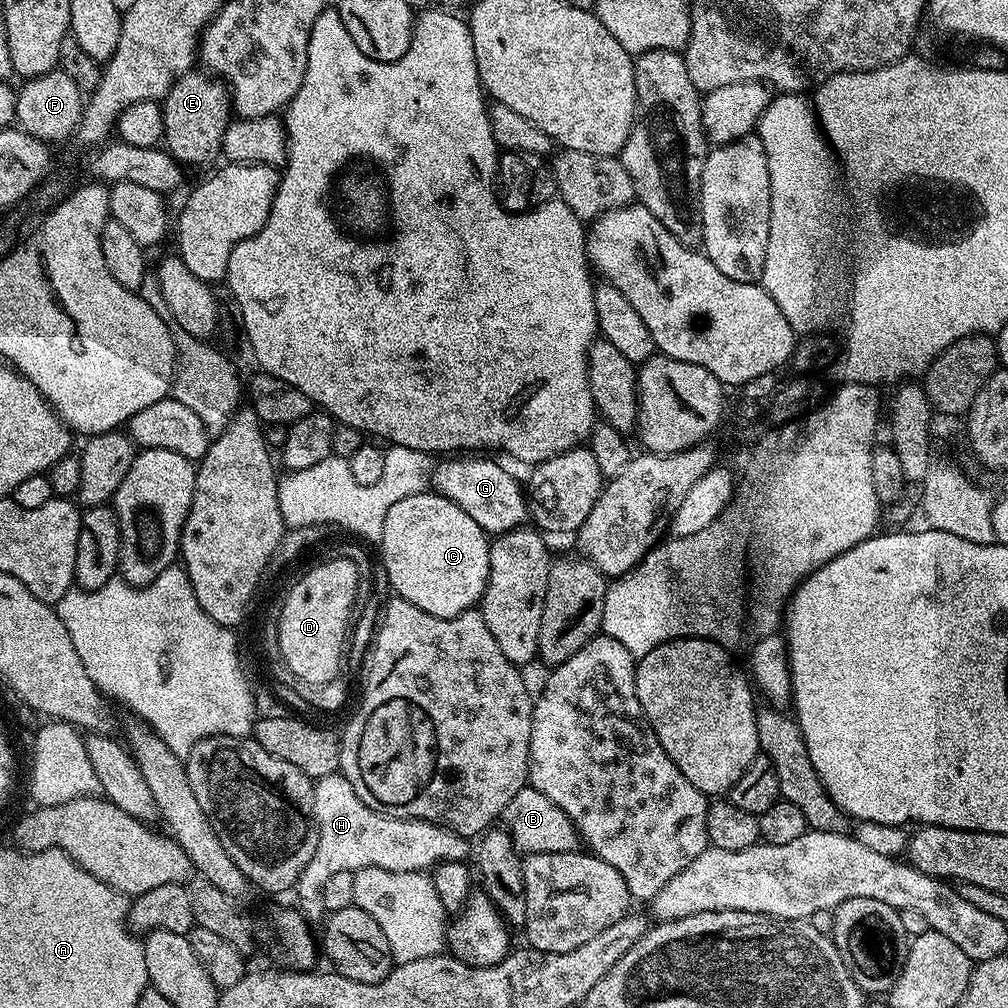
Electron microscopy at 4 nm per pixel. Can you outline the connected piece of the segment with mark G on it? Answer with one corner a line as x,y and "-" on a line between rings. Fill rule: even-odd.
464,454
459,458
441,459
444,461
441,464
439,461
432,470
431,491
466,510
466,514
470,514
470,518
474,518
474,522
478,522
478,526
482,526
482,530
489,534
521,527
529,519
528,501
521,482
519,484
502,465
476,456
479,455

